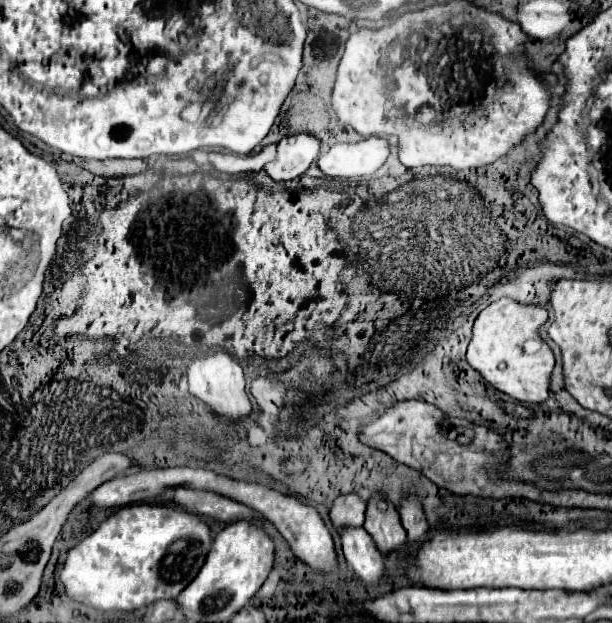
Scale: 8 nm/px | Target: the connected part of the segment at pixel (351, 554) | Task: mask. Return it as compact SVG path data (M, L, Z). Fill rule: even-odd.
M346 528L340 532L346 562L364 584L378 584L384 576L384 560L372 536L364 528Z

